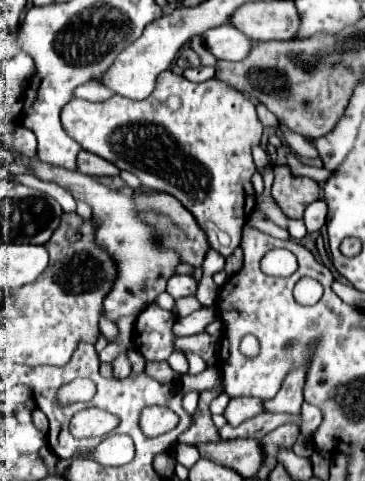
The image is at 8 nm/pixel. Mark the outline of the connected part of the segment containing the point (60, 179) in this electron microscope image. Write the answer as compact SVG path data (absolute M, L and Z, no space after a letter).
M21 160L23 164L33 168L33 174L39 176L41 180L51 180L61 186L67 186L77 200L85 200L93 208L93 218L97 220L97 242L111 252L111 256L117 262L119 276L115 280L115 288L107 294L103 308L105 308L105 318L111 322L117 322L123 316L137 316L147 308L161 292L165 292L167 280L175 274L175 266L181 262L179 256L171 250L163 250L155 244L155 234L153 228L147 226L133 204L131 196L117 194L115 190L103 186L101 182L89 178L87 174L81 172L67 172L63 168L55 168L49 164L43 164L41 160Z

